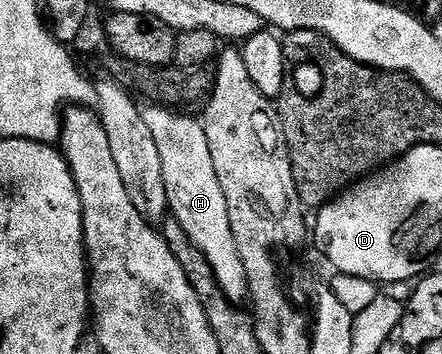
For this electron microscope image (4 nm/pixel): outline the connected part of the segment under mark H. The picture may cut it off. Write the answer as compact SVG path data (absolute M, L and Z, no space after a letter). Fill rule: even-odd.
M146 105L141 113L156 141L160 165L164 165L164 189L168 189L169 214L173 222L188 233L190 246L206 258L227 299L245 300L250 294L248 277L244 273L244 261L240 261L240 252L236 250L236 237L232 237L228 201L224 201L224 189L220 189L220 180L212 165L212 149L208 149L205 126L197 118L165 106Z

